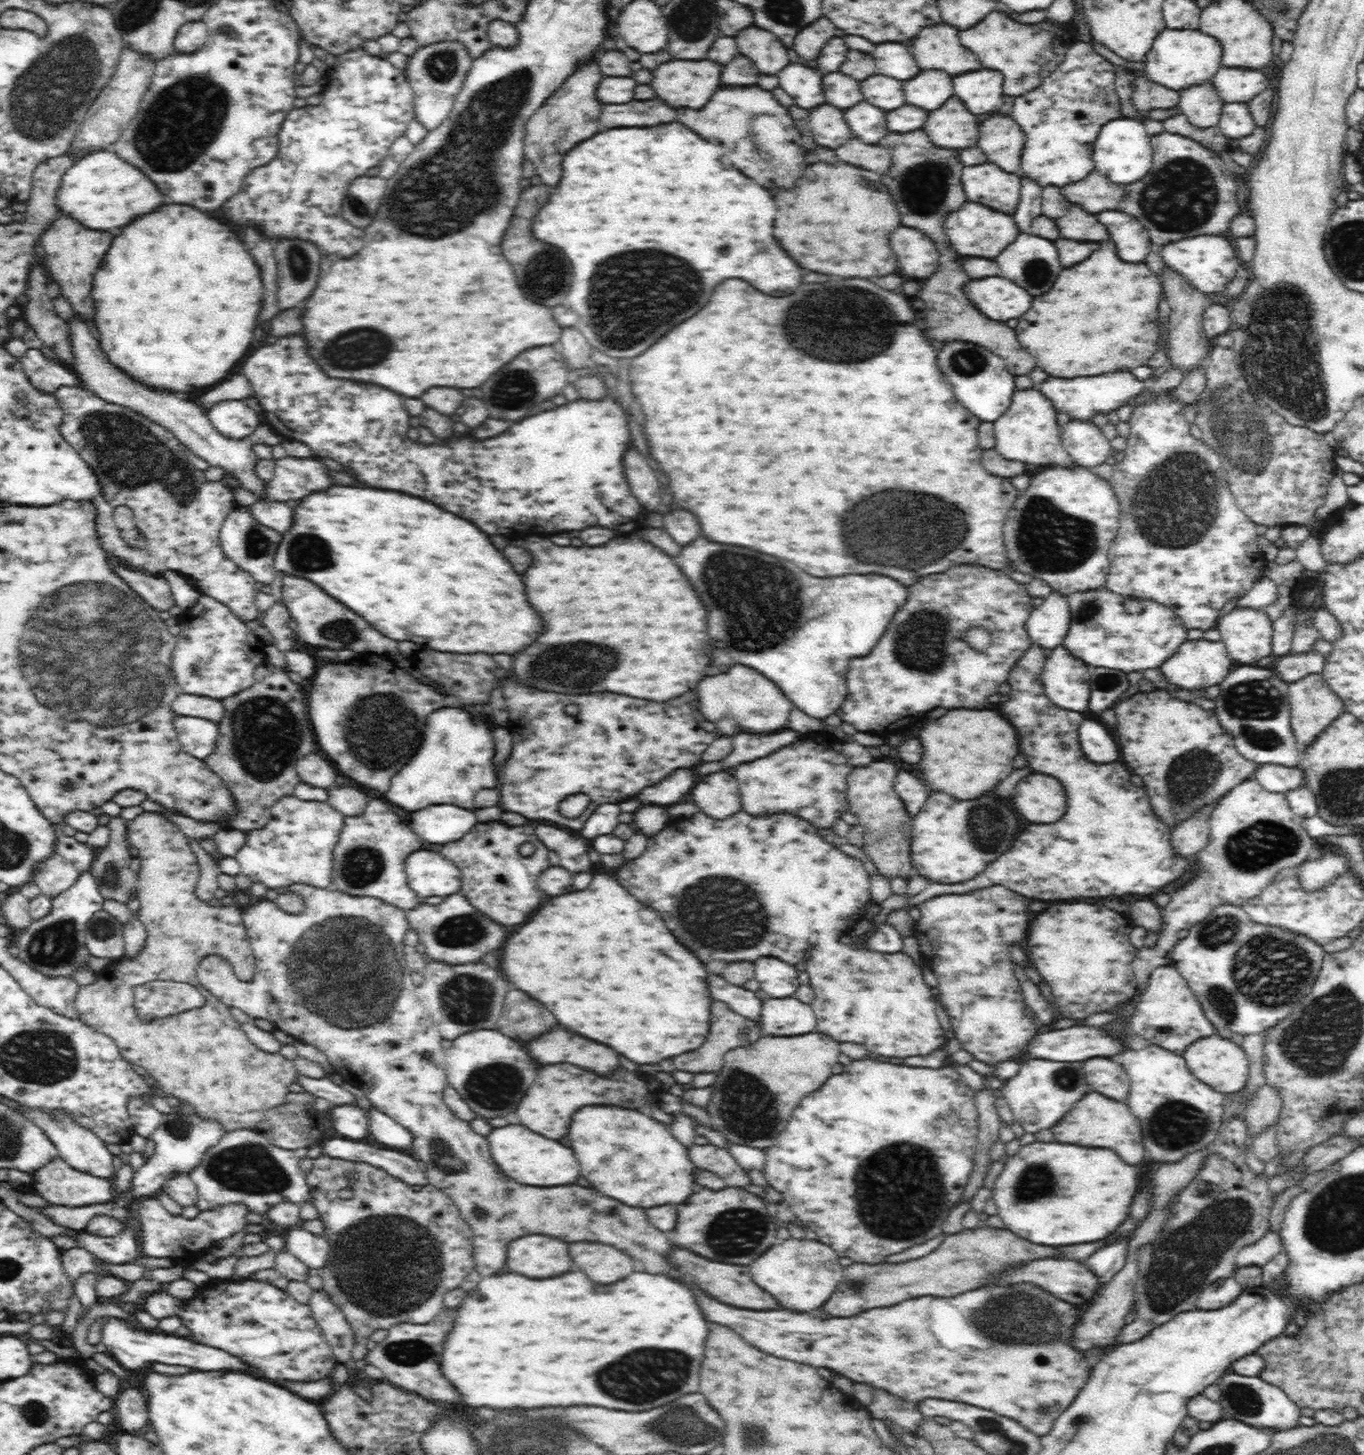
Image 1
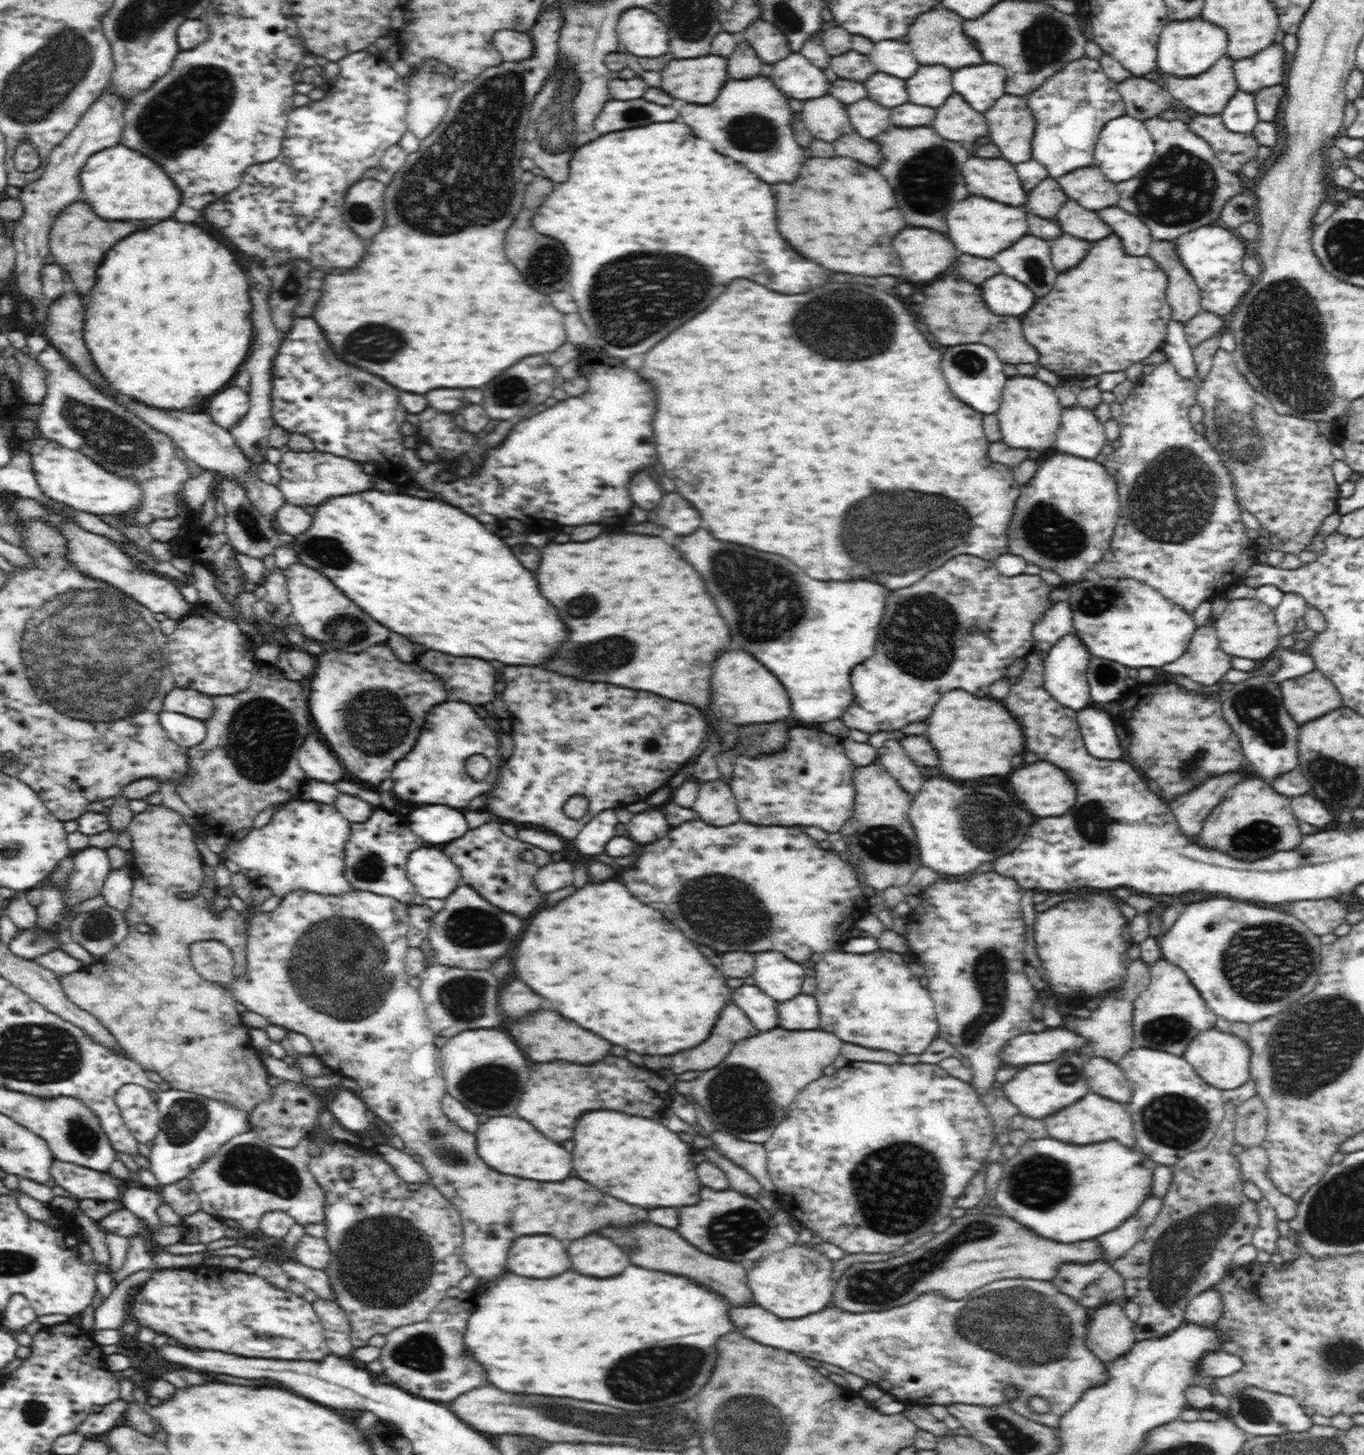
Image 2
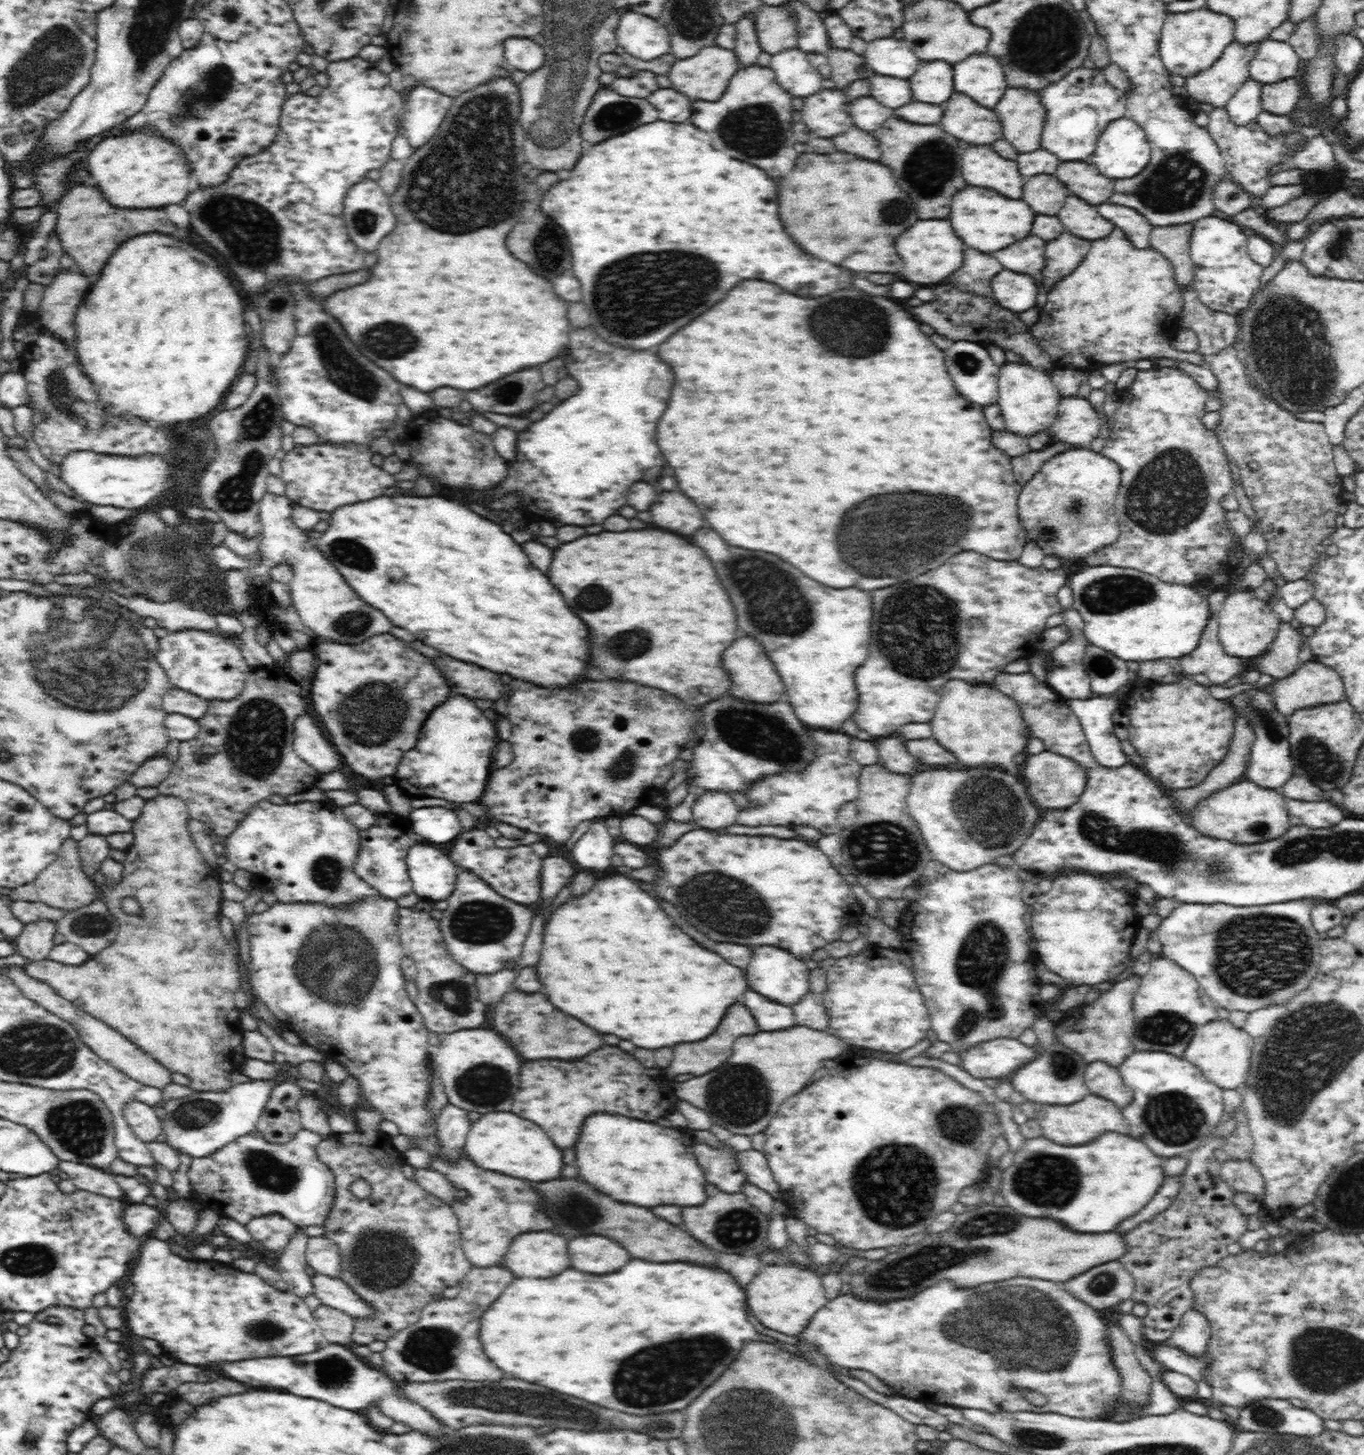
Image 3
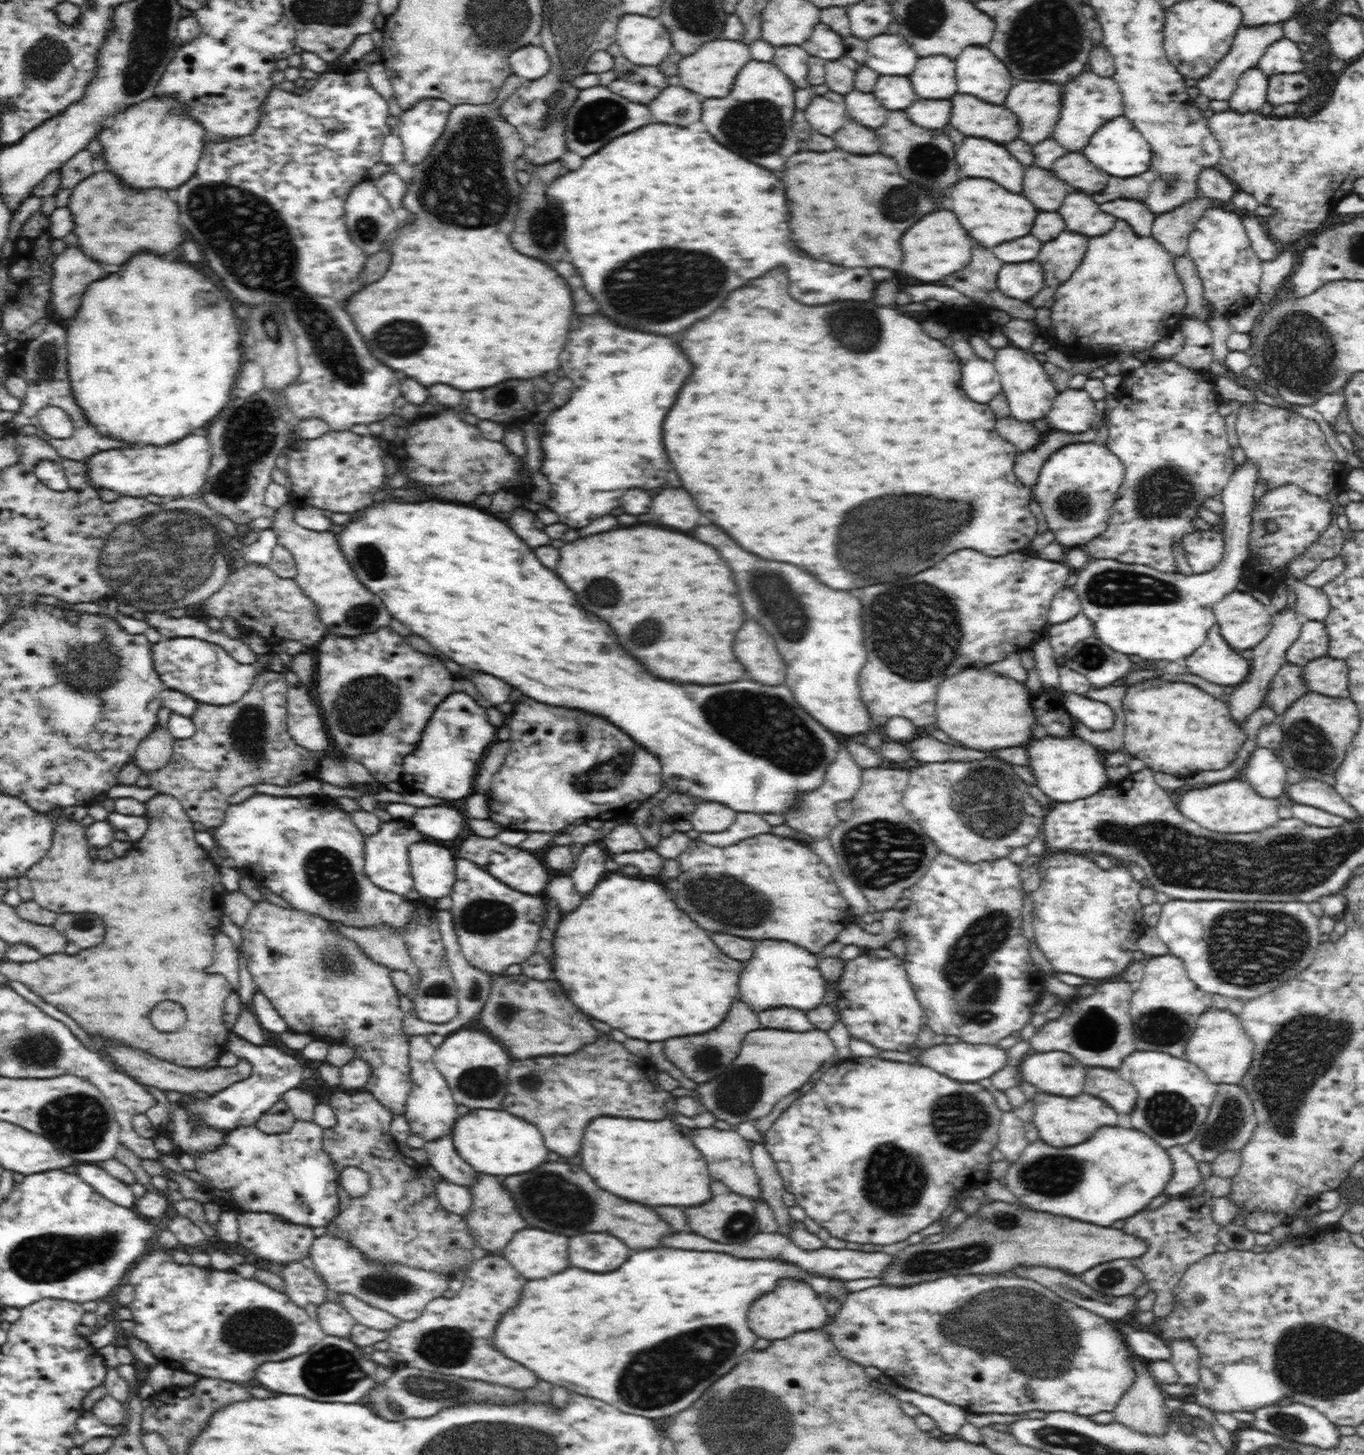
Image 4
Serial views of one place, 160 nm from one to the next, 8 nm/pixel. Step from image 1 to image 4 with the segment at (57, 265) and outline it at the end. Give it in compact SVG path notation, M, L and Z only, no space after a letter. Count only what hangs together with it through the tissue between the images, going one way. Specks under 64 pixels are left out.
M110 170L81 180L71 190L67 206L75 222L80 251L102 264L124 264L142 248L166 254L182 244L184 232L178 226L178 206L168 198L168 192L126 192L118 184L118 175Z

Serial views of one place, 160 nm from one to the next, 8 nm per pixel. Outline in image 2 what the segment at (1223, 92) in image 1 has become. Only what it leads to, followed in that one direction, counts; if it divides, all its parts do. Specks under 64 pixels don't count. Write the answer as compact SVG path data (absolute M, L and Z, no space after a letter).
M1272 43L1248 59L1235 61L1234 80L1238 90L1256 94L1261 88L1282 85L1286 78L1286 50Z

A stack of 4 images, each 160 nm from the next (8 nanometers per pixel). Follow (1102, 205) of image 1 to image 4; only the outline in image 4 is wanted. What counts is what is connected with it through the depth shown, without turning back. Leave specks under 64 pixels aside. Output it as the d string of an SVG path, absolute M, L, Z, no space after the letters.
M1066 154L1052 166L1054 174L1068 182L1074 188L1080 188L1086 194L1096 194L1106 188L1108 178L1106 172L1098 172L1094 164L1084 154Z

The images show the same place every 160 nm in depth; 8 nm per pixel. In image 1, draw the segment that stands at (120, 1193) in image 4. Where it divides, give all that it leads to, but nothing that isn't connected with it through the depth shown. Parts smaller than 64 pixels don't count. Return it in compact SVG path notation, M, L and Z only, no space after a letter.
M60 1157L52 1159L48 1164L44 1164L40 1170L36 1170L33 1174L33 1181L21 1192L35 1193L45 1198L52 1205L68 1206L69 1208L89 1206L96 1203L110 1203L114 1202L117 1196L108 1180L76 1170Z

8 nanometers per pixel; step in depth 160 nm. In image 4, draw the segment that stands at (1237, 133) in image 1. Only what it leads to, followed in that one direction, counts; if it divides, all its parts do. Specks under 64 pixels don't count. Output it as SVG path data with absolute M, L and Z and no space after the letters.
M1257 67L1242 74L1234 94L1229 98L1230 109L1236 112L1257 112L1267 101L1268 76Z

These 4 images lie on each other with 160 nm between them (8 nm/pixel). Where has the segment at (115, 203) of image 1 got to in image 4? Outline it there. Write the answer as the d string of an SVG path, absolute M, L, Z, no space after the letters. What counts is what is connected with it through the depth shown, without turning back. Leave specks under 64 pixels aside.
M154 95L141 103L126 107L109 128L98 134L103 162L107 170L118 175L130 188L164 188L172 190L184 184L196 170L203 148L202 128L182 116L182 104L176 100L154 100Z

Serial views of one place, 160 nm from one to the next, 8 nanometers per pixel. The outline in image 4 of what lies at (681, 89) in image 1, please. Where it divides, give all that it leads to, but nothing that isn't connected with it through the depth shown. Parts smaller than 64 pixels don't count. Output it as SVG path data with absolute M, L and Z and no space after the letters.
M712 40L708 44L702 44L696 54L682 58L682 62L678 64L678 76L682 78L680 82L684 88L706 98L722 98L726 96L726 92L730 92L730 88L734 86L734 78L750 60L752 56L746 44L736 40Z

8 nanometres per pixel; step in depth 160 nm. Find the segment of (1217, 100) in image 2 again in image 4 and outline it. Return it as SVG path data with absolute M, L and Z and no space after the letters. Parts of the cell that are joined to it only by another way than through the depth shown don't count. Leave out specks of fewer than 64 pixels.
M1284 23L1265 24L1262 27L1246 27L1241 24L1234 35L1230 52L1227 52L1226 56L1223 56L1222 60L1219 60L1215 68L1211 69L1206 76L1197 79L1200 94L1204 94L1210 100L1228 101L1234 94L1242 74L1256 67L1260 58L1264 56L1265 50L1281 38L1284 38Z

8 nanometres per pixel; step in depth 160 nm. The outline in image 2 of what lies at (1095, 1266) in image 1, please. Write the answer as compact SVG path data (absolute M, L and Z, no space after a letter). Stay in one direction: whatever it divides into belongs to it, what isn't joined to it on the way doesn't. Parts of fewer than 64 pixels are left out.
M1149 1197L1130 1220L1126 1220L1114 1232L1106 1232L1106 1236L1098 1236L1098 1242L1104 1248L1102 1261L1111 1264L1116 1258L1124 1258L1128 1250L1142 1240L1144 1232L1154 1222L1162 1206L1163 1198Z

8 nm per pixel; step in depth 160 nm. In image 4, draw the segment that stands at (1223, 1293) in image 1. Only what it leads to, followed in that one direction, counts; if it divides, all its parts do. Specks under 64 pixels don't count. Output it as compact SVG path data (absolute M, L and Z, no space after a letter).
M1170 1340L1167 1342L1170 1350L1170 1362L1179 1374L1179 1383L1185 1385L1196 1385L1199 1381L1201 1358L1198 1349L1189 1341Z

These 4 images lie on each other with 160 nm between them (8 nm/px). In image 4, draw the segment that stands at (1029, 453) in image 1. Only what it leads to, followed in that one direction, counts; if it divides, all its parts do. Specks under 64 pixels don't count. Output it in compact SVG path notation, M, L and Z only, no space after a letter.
M1014 345L1005 346L996 350L993 366L996 367L1000 375L1001 390L1006 397L1010 415L1018 422L1034 422L1045 418L1053 407L1056 395L1059 393L1050 375L1046 373L1042 365L1029 350L1023 350Z

